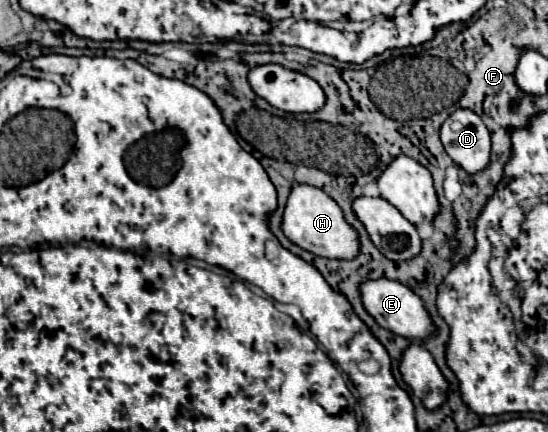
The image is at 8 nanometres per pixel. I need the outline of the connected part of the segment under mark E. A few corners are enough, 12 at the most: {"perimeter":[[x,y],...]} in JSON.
{"perimeter":[[394,280],[364,282],[382,328],[424,342],[436,334],[424,302]]}

